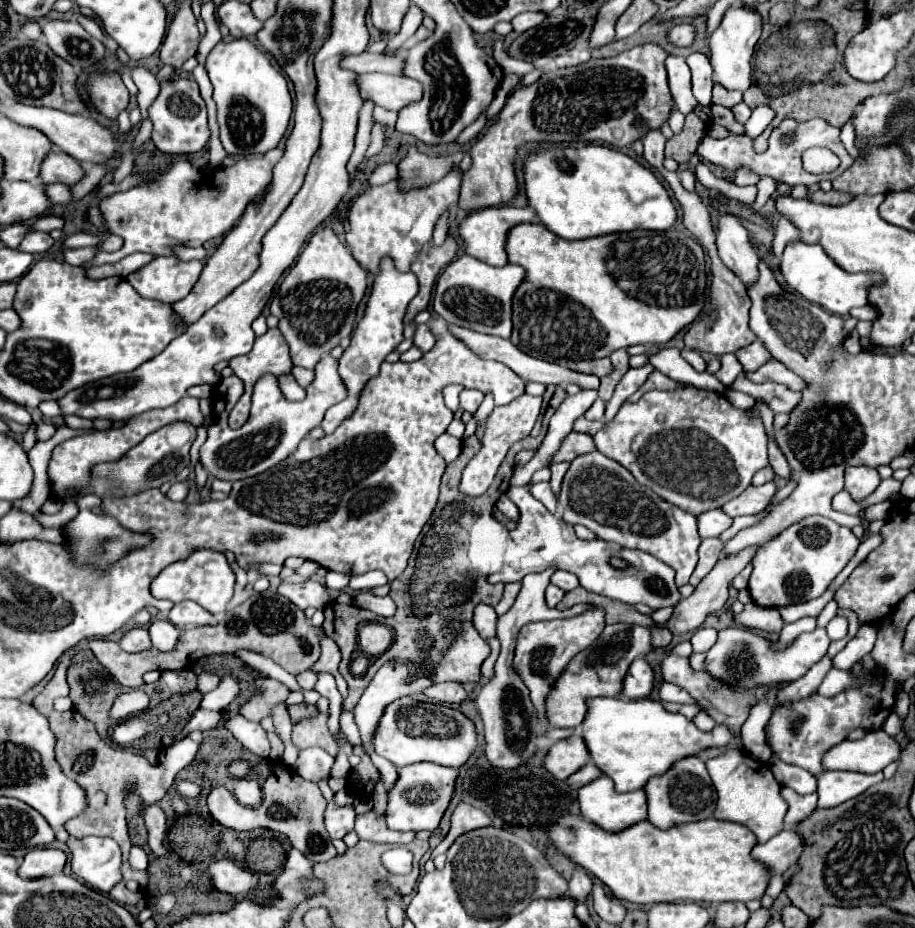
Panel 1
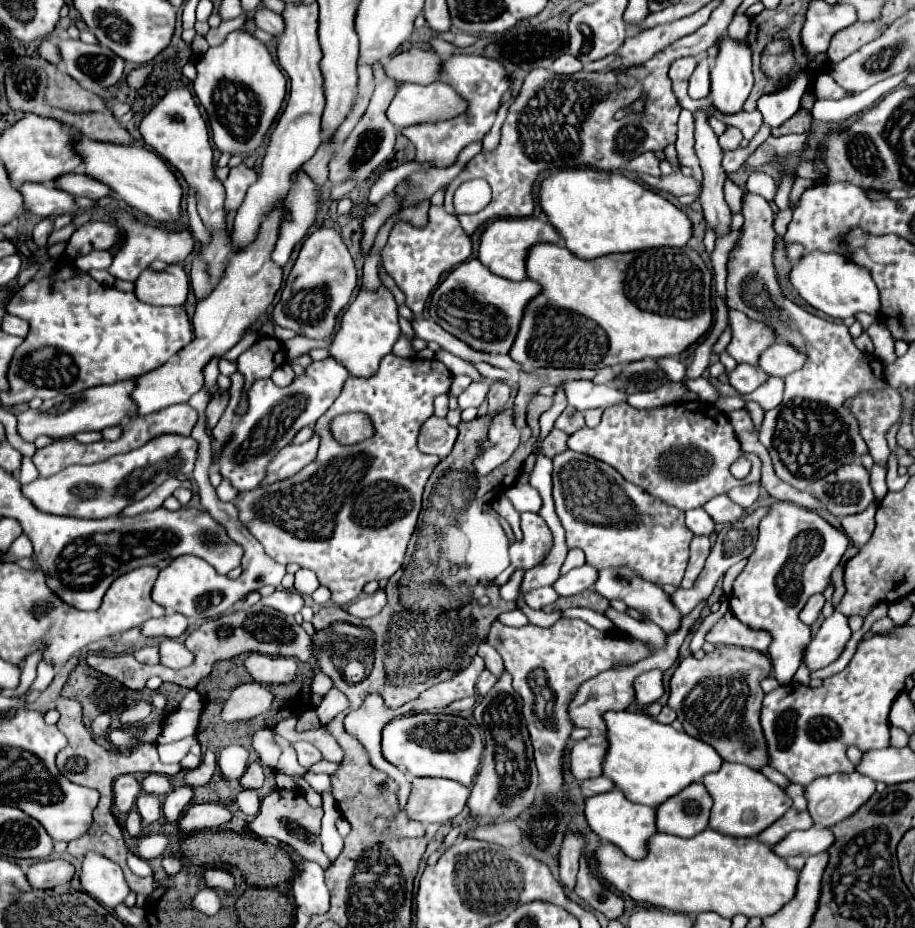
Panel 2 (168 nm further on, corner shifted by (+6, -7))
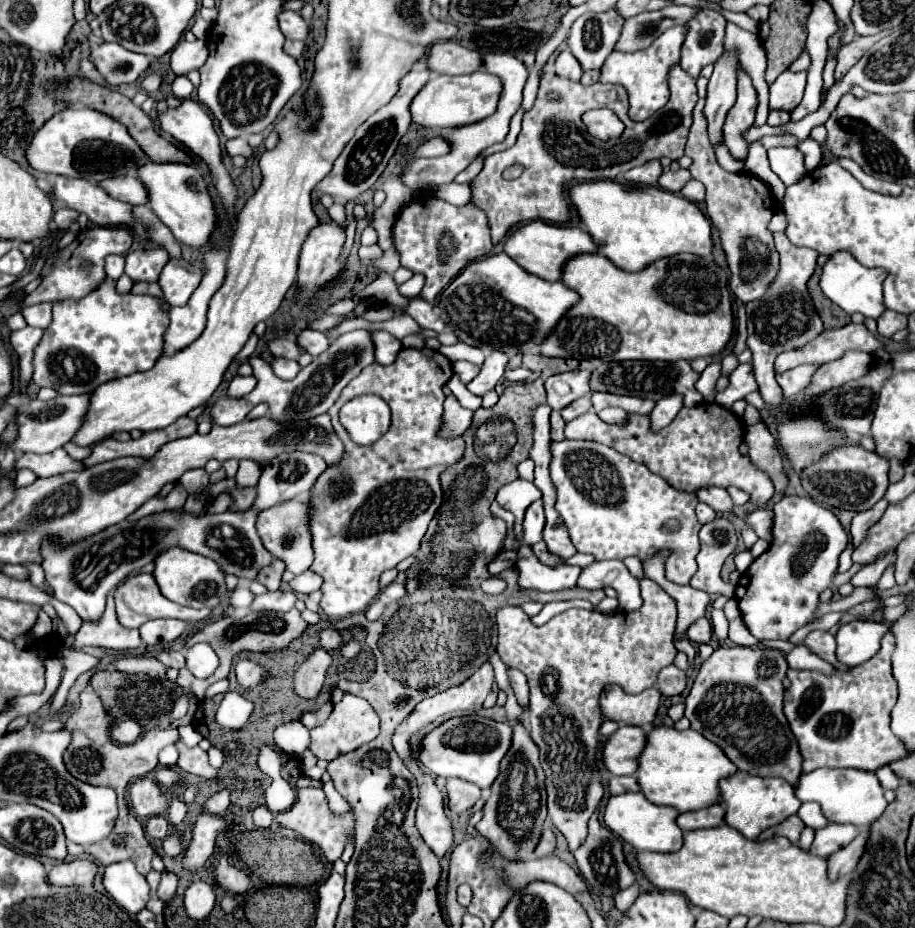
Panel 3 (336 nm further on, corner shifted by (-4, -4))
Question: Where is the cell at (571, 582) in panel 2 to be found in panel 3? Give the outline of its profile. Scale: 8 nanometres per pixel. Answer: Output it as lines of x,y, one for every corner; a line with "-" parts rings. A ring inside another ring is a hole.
605,560
593,562
583,568
577,586
581,588
607,588
611,586
617,592
619,610
631,612
641,606
639,596
639,578
635,578
621,560

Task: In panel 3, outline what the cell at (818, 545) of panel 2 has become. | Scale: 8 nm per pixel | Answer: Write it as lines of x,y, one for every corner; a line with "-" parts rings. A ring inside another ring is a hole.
783,496
775,506
773,544
741,574
735,598
749,632
759,640
787,640
795,630
809,624
819,604
819,594
831,586
839,554
849,538
837,516
801,496

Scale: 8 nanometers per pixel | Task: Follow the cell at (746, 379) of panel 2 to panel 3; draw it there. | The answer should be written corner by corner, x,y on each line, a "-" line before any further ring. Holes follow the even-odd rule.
739,364
729,376
729,386
715,396
715,404
723,406
723,408
731,408
733,402
755,392
755,388
757,388
757,384
755,384
751,364

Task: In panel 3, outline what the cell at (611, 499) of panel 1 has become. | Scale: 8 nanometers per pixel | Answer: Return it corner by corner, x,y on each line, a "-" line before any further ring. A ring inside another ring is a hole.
589,440
551,442
549,472
557,492
555,508
577,552
593,554
597,560
625,560
627,556
645,560
661,548
669,548
671,556
665,564
667,580
689,584
697,572
697,534
701,530
695,518
695,494
673,488
665,478
611,446

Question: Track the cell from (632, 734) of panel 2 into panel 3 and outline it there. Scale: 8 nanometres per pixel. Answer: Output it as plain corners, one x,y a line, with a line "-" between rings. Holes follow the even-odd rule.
659,726
647,734
647,746
639,758
637,780
647,800
661,806
673,806
679,812
695,812
719,802
719,780
733,776
737,766
717,748
693,730
675,730

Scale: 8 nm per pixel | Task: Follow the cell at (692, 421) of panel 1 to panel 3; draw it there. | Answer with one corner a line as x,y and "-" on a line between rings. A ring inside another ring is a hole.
717,404
681,408
675,420
657,434
649,430
649,416
631,414
625,426
611,426
605,424
595,412
587,412
565,424
565,438
593,440
611,446
635,462
649,466
651,472
663,476
673,488
681,488
685,492
695,492
697,488
709,486
737,486
745,490
751,496
749,502
759,508
763,508
775,492
767,474
759,472
751,460
739,454
739,444
743,442
741,420
731,410
725,410

